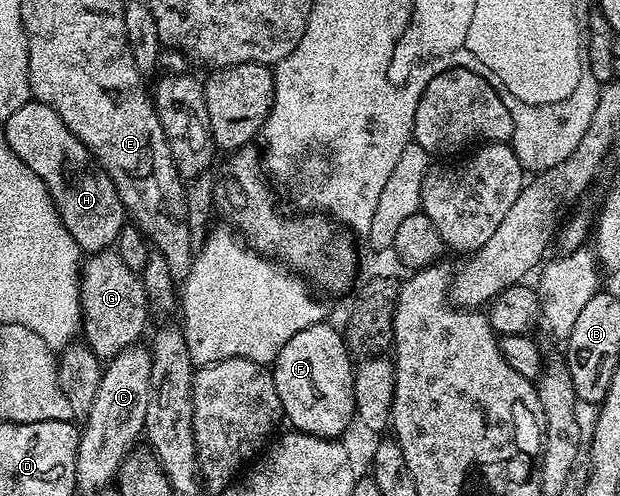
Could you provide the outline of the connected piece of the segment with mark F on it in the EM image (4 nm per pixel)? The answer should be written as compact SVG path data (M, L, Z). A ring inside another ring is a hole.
M327 321L319 322L314 324L310 328L302 328L302 332L298 332L298 336L294 336L286 344L286 348L282 348L282 352L278 352L276 361L271 367L272 379L274 384L278 388L278 400L280 401L280 409L282 411L283 417L286 422L289 422L291 429L293 431L299 432L301 434L309 434L310 436L316 436L318 438L334 438L339 439L341 437L340 433L347 428L348 425L353 425L354 419L356 417L356 401L354 400L354 380L356 375L354 373L354 358L348 349L348 343L344 340L344 335L339 329L336 330L332 326L328 326Z

